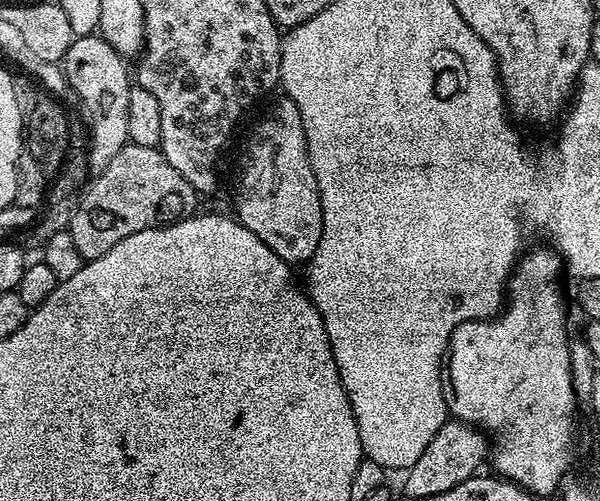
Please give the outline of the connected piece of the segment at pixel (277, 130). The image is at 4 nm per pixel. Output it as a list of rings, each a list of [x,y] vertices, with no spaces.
[[[281,98],[253,126],[240,164],[240,181],[236,184],[236,212],[240,223],[258,234],[290,266],[307,265],[314,250],[318,250],[318,238],[322,238],[322,202],[310,166],[302,114],[298,114],[293,100]]]

